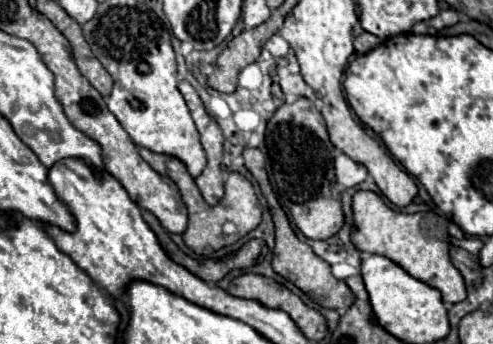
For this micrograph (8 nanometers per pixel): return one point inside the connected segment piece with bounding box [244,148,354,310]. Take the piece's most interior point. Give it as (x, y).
(294, 260)

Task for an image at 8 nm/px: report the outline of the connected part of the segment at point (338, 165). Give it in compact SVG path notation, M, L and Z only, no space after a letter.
M338 154L338 156L336 156L334 168L336 168L336 180L338 180L344 188L358 186L358 184L364 182L366 176L368 176L366 166L354 162L354 160L348 158L346 154Z

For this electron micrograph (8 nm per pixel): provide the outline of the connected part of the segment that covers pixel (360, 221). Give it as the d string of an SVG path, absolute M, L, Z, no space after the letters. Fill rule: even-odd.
M356 192L352 198L354 210L354 230L352 230L352 244L370 254L382 254L390 260L398 262L408 274L414 278L438 288L442 292L444 302L462 302L466 298L466 284L462 274L450 262L448 240L446 240L446 224L444 216L434 212L422 214L402 214L392 210L382 202L376 192Z

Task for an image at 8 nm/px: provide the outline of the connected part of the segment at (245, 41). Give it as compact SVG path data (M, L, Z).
M244 30L222 50L214 64L214 72L208 76L208 84L218 92L234 92L238 86L240 70L258 60L260 50L262 46L254 38L252 30Z

